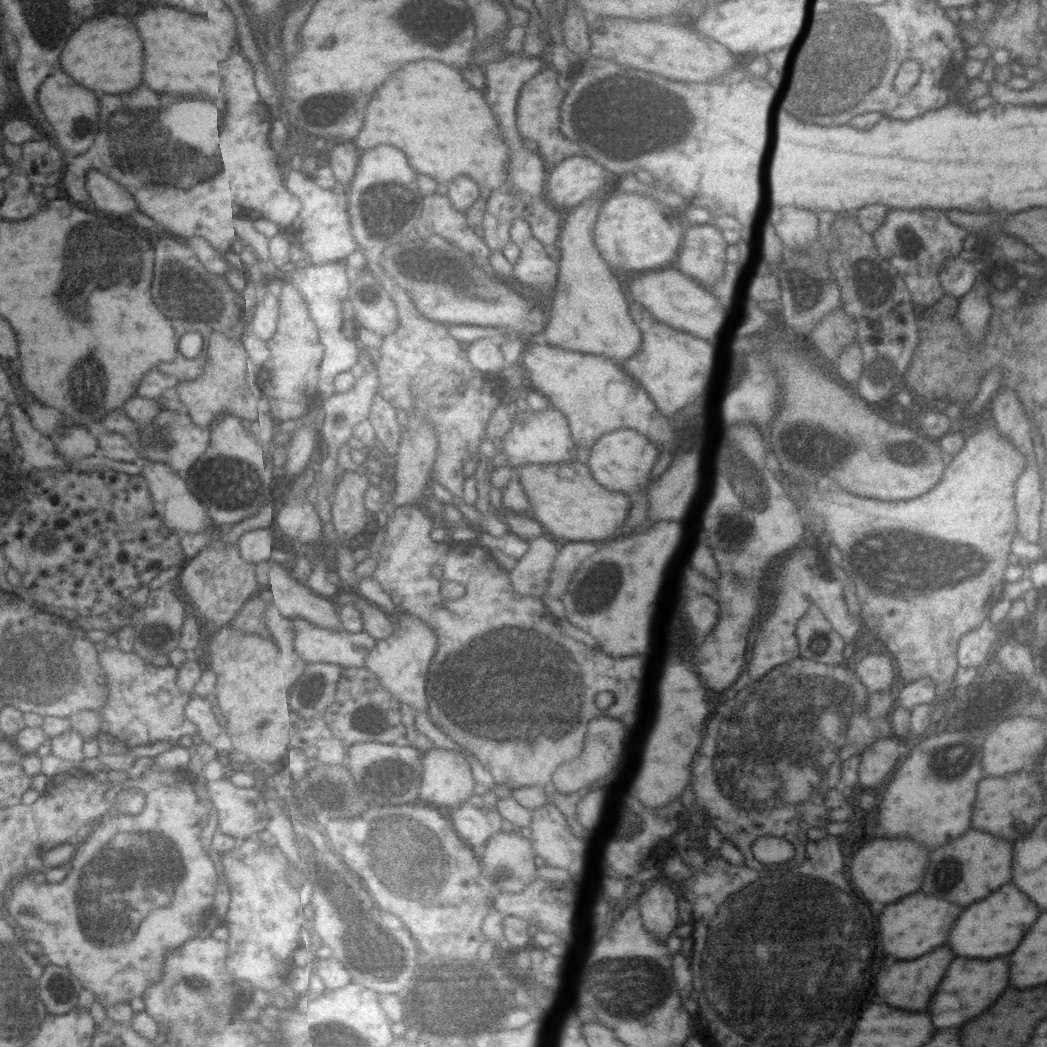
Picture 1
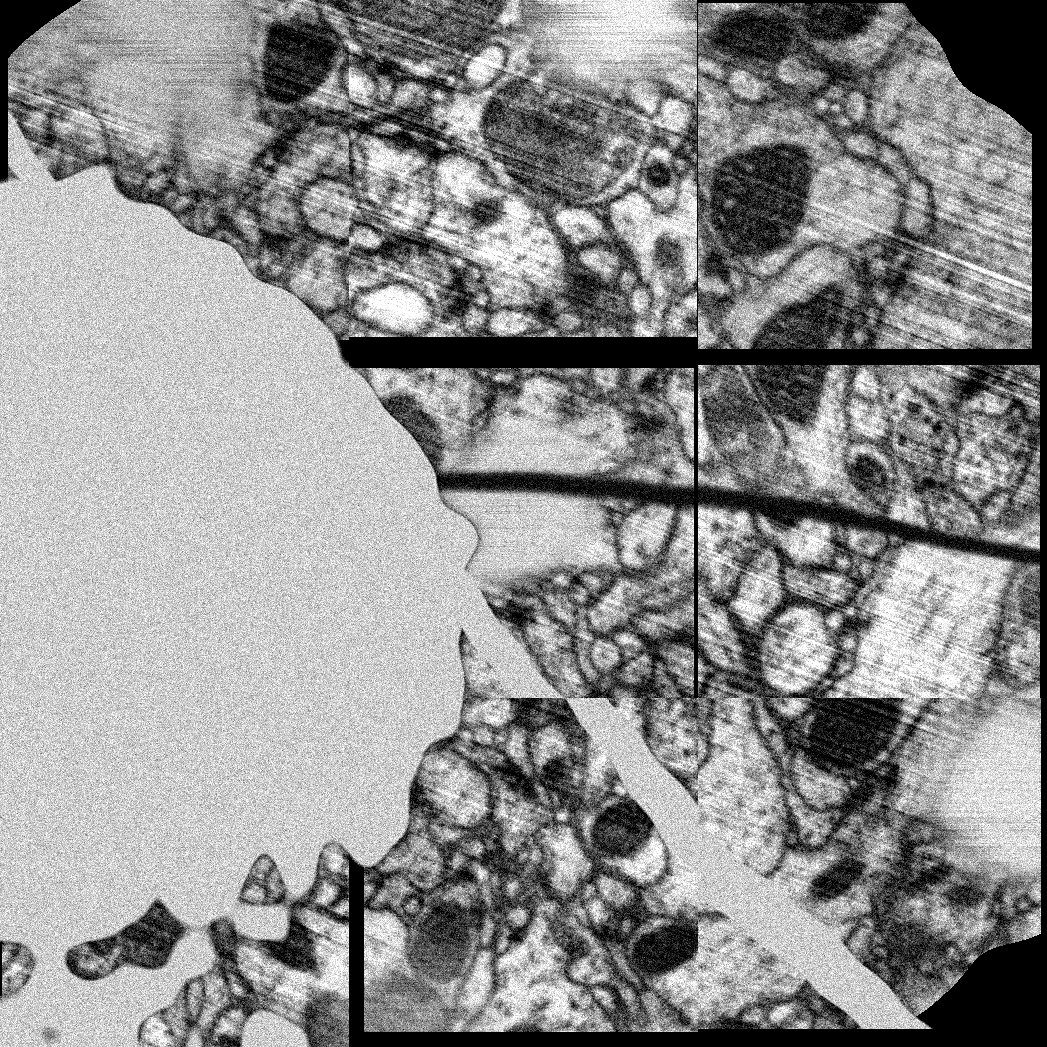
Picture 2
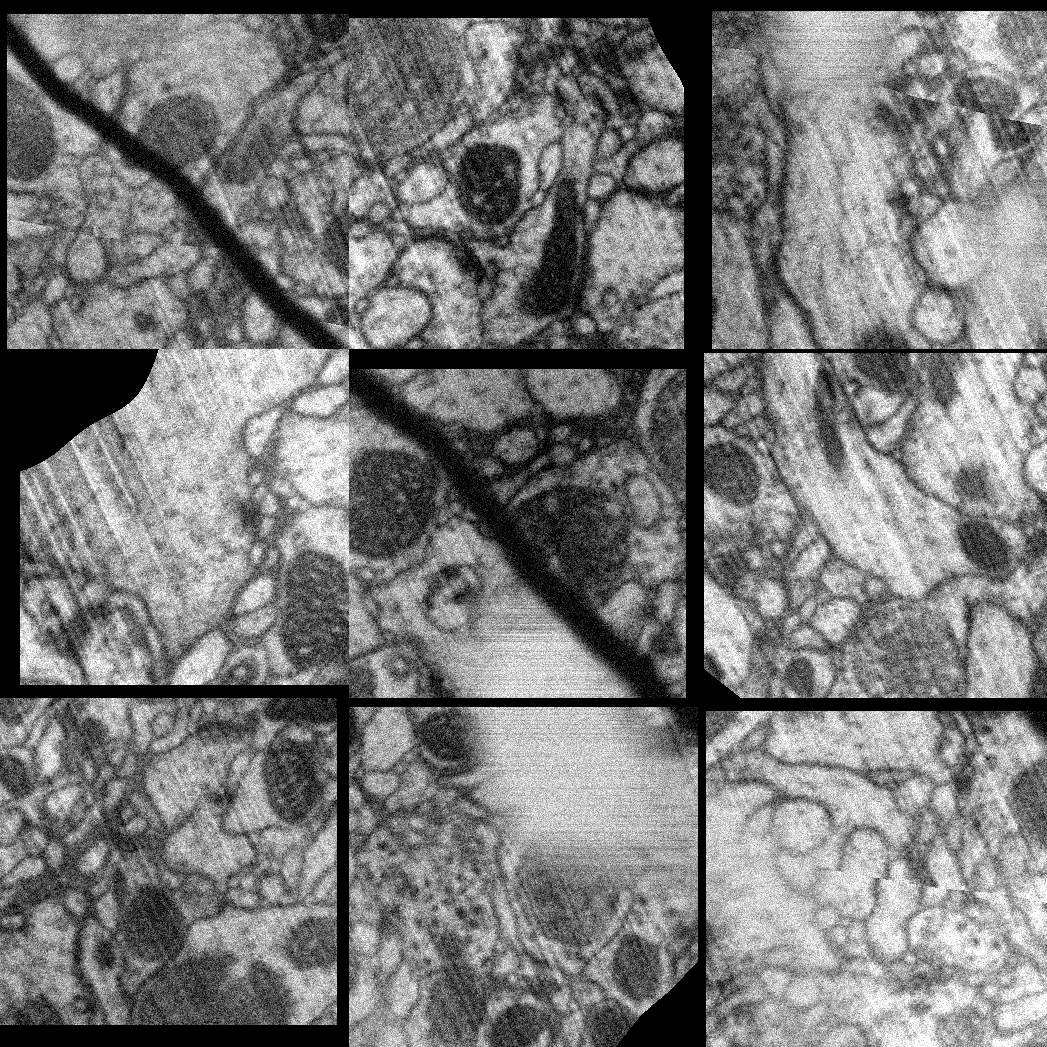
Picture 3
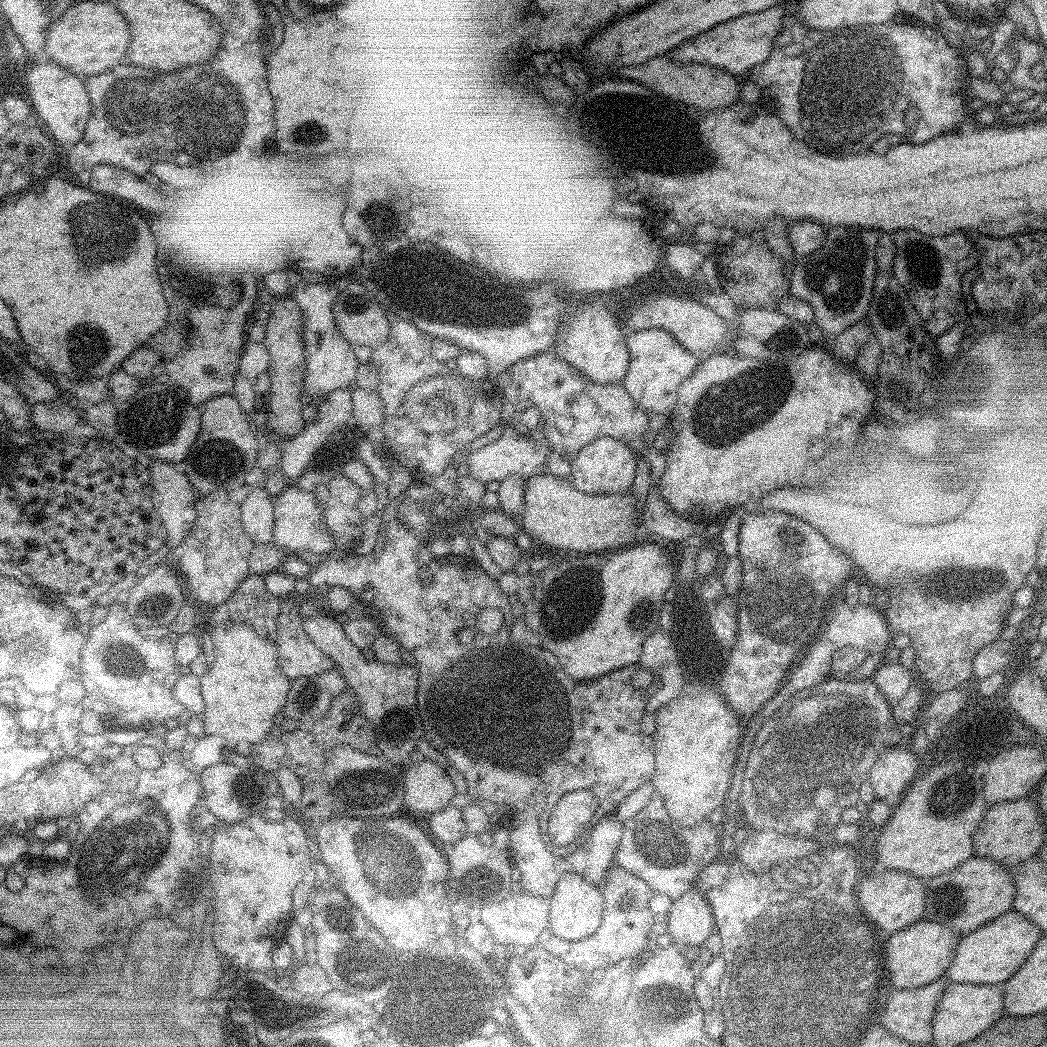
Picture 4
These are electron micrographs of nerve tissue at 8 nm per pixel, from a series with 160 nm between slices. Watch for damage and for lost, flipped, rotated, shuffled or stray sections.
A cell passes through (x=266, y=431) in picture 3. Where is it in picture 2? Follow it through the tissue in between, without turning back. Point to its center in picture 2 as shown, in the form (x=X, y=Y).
(x=916, y=219)

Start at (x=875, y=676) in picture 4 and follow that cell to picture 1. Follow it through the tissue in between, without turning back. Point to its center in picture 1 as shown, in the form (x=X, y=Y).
(x=876, y=672)

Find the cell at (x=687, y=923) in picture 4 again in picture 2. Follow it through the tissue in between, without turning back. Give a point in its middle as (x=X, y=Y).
(x=353, y=81)

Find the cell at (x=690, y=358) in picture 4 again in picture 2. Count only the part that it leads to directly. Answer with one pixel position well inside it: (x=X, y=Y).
(x=711, y=533)

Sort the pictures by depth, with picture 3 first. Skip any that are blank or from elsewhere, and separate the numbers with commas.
3, 2, 1, 4

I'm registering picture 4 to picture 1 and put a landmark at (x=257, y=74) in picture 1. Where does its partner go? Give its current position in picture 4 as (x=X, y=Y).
(x=254, y=91)

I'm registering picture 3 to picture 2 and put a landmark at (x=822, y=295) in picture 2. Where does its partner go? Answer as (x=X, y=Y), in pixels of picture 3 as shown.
(x=309, y=543)

